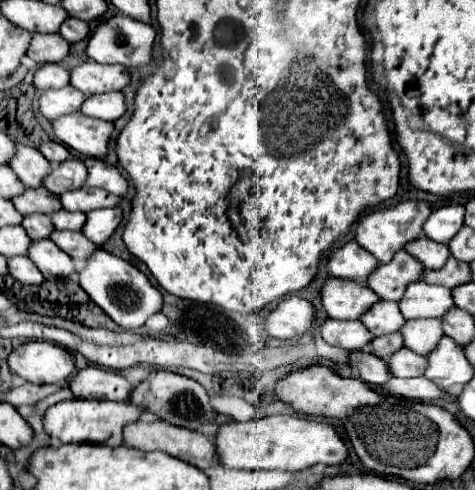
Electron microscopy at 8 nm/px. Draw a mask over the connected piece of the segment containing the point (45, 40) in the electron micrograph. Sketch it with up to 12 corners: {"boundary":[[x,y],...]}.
{"boundary":[[33,33],[27,57],[59,63],[69,43],[59,33]]}

